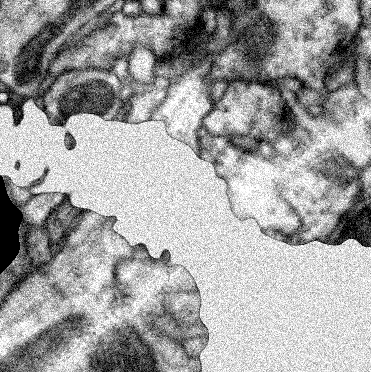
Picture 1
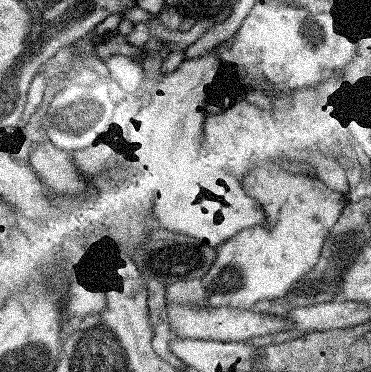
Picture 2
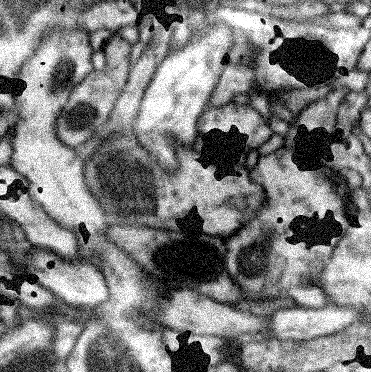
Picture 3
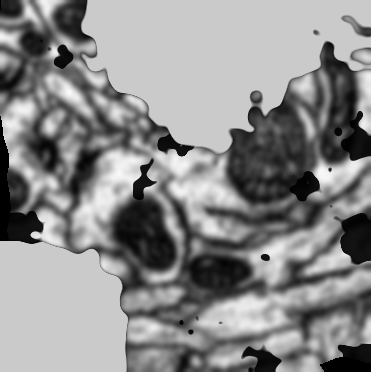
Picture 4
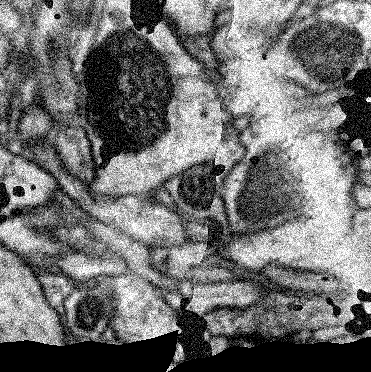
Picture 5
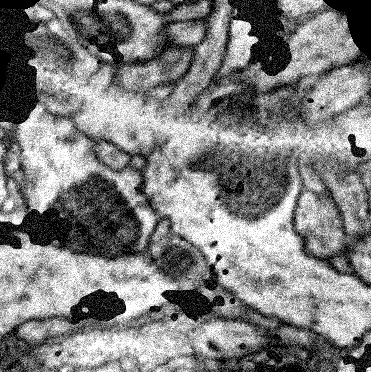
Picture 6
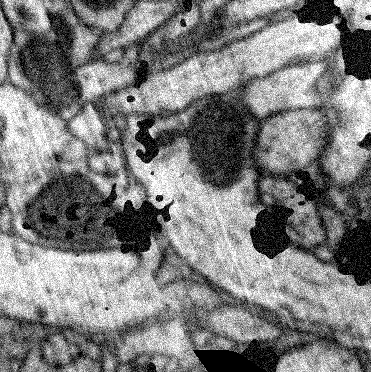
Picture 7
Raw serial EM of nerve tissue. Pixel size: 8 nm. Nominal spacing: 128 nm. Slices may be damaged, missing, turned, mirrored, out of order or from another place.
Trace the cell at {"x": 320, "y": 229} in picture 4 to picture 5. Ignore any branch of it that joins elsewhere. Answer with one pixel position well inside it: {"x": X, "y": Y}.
{"x": 151, "y": 223}

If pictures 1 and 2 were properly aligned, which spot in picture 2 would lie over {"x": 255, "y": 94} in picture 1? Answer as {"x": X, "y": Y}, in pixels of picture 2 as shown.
{"x": 238, "y": 113}

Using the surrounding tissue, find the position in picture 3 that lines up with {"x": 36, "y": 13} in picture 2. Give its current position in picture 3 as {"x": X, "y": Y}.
{"x": 25, "y": 17}

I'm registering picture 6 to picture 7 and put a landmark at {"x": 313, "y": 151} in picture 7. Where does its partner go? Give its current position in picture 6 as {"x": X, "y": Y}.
{"x": 342, "y": 166}

